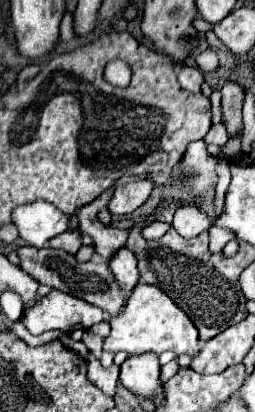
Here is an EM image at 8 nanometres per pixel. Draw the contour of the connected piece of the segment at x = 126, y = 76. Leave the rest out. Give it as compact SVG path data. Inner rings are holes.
M112 61L106 67L106 81L116 87L126 87L126 83L130 83L130 67L124 61Z

